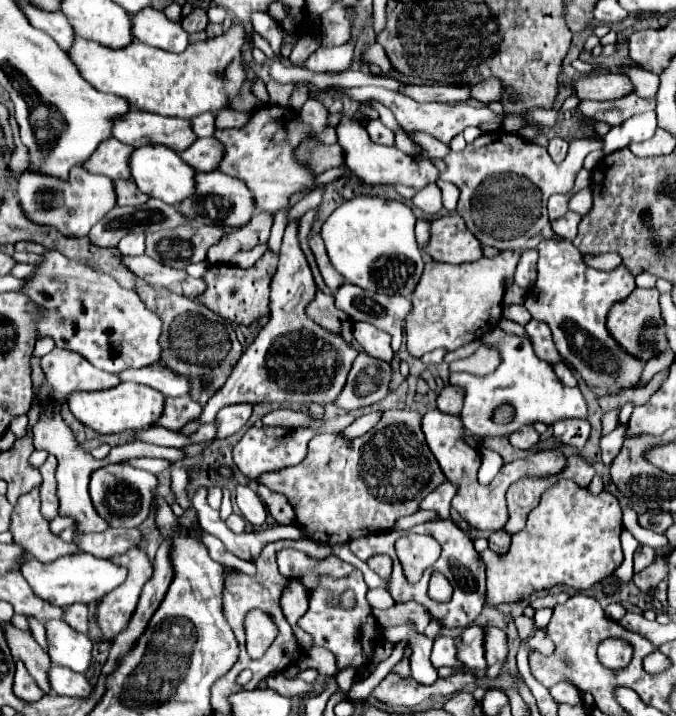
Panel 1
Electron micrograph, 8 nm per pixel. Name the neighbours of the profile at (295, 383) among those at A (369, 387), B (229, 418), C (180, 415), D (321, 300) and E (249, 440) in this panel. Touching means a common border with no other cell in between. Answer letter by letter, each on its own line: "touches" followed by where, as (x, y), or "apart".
A: touches (347, 377)
B: touches (231, 405)
C: touches (192, 419)
D: touches (316, 322)
E: apart

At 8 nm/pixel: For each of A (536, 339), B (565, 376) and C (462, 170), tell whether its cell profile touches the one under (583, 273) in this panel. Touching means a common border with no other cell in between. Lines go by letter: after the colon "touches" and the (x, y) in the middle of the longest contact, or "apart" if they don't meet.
A: touches (551, 336)
B: touches (572, 370)
C: touches (544, 238)

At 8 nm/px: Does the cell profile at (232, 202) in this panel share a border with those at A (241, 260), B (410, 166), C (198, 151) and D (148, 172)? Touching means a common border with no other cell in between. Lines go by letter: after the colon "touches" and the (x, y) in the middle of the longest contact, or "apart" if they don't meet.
A: apart
B: apart
C: touches (207, 171)
D: touches (195, 184)

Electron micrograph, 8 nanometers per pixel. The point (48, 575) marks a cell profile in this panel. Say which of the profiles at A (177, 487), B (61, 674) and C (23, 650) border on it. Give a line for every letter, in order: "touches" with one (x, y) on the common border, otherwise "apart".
A: apart
B: apart
C: apart

